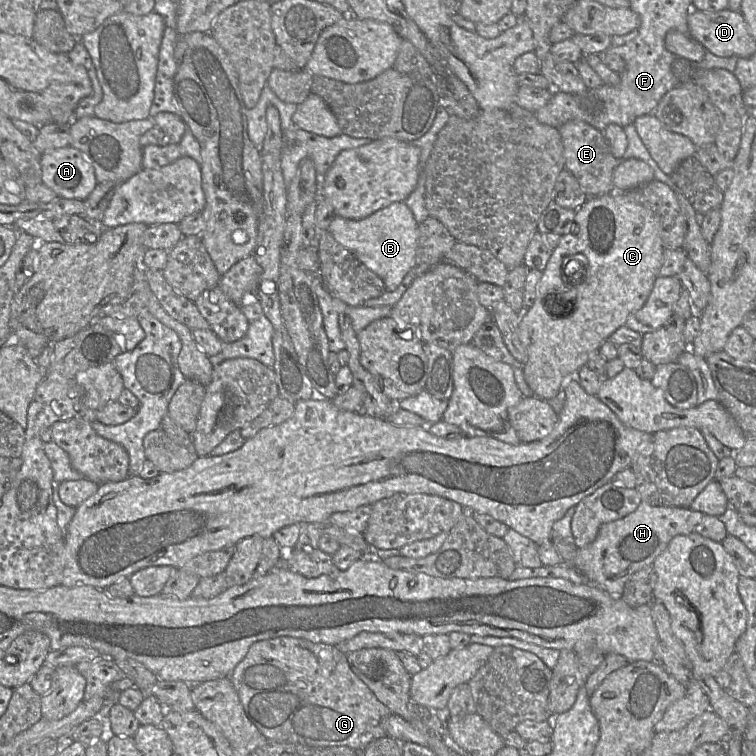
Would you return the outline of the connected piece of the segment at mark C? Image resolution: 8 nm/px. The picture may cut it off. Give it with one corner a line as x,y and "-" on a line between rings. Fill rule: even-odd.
611,192
609,194
588,197
585,203
576,210
574,223
578,226
578,233
564,234
560,237
559,244
552,250
549,261
542,271
542,277
536,286
536,298
534,304
527,310
524,310
520,315
519,323
519,339
526,353
526,362
522,365
524,379
534,396
542,400
549,401
555,398
564,389
561,387
563,378
567,376
575,376
578,370
587,365
591,354
598,352
601,345
609,339
609,337
621,326
625,326
628,316
643,307
647,301
653,288
656,278
659,276
659,271
662,265
664,247
661,239
661,225
659,217
650,209
631,201
625,195
625,192
-
582,254
586,258
586,266
583,268
580,275
584,272
584,279
581,282
573,283
572,280
579,277
566,277
563,273
564,261
569,261
571,256

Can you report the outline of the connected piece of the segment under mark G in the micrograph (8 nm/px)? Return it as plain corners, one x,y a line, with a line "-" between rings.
288,636
257,641
229,677
248,718
268,741
315,748
346,746
361,752
372,741
387,736
385,721
392,712
351,670
347,655
335,646

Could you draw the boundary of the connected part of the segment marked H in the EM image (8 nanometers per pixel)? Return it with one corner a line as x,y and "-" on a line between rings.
641,502
638,508
624,518
601,526
593,542
578,548
572,567
594,585
613,597
620,597
625,583
638,570
652,566
654,560
677,535
694,532
705,514
690,507
652,506

